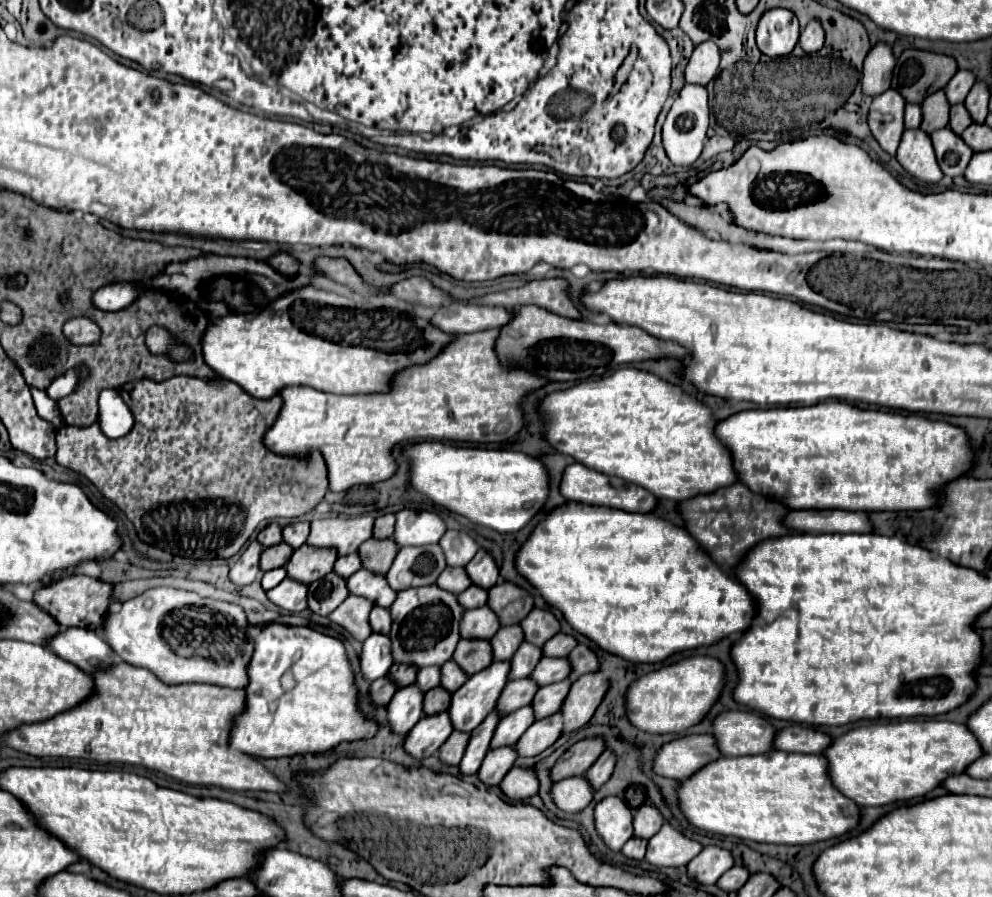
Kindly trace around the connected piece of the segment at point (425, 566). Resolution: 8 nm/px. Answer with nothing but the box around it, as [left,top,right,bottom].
[386,543,446,591]

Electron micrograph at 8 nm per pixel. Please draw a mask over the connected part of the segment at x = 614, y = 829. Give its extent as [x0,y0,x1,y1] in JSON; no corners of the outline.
[596,795,634,851]

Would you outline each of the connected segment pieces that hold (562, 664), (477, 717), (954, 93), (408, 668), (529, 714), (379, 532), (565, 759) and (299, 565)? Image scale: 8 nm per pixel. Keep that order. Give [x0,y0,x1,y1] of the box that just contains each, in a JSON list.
[[530,657,572,687],[450,661,510,731],[946,69,976,105],[388,663,418,687],[490,705,536,749],[374,515,396,539],[552,737,606,783],[286,545,338,585]]

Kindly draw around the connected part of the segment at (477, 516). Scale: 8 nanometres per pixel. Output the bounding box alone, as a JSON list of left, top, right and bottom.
[406,441,550,533]

